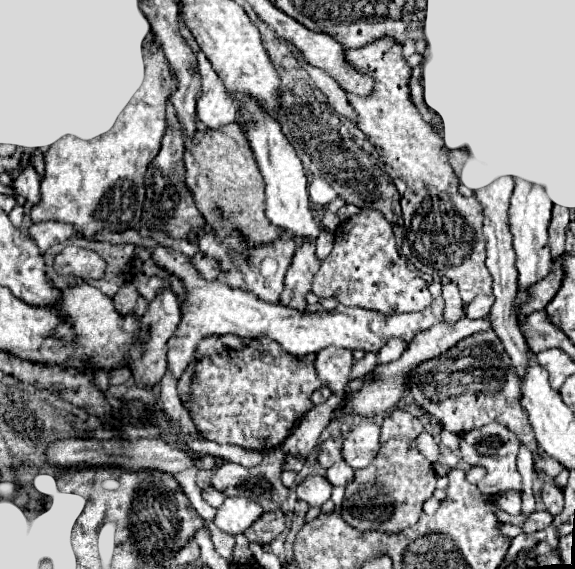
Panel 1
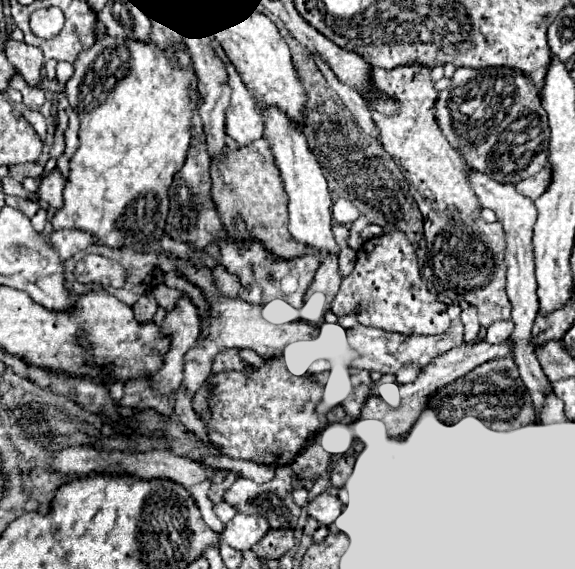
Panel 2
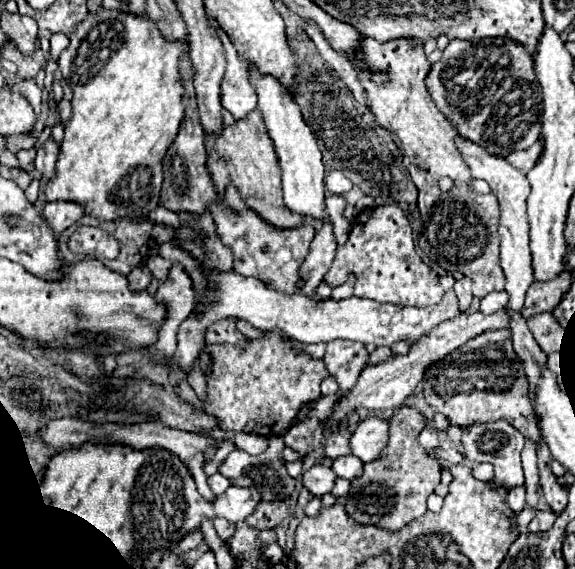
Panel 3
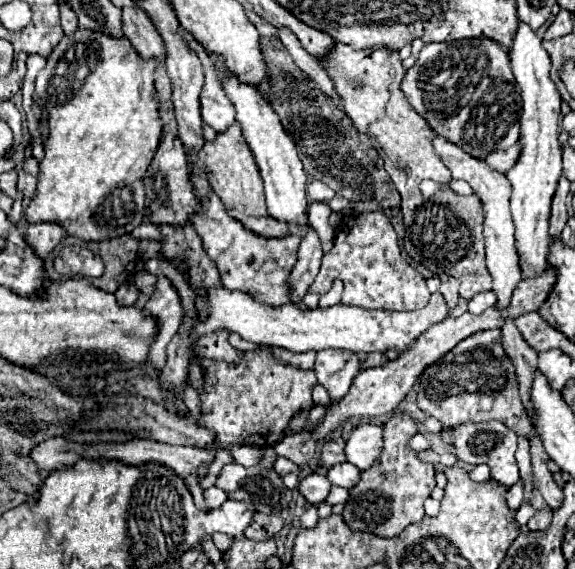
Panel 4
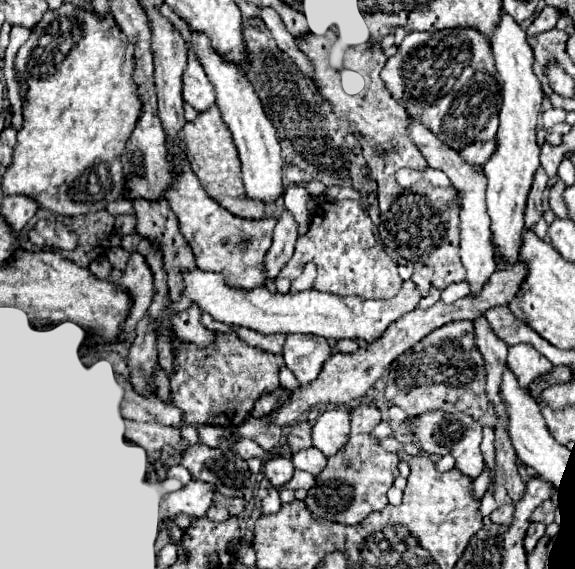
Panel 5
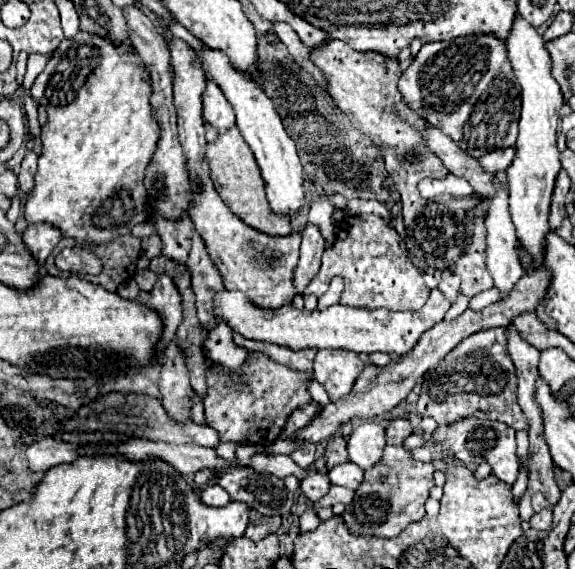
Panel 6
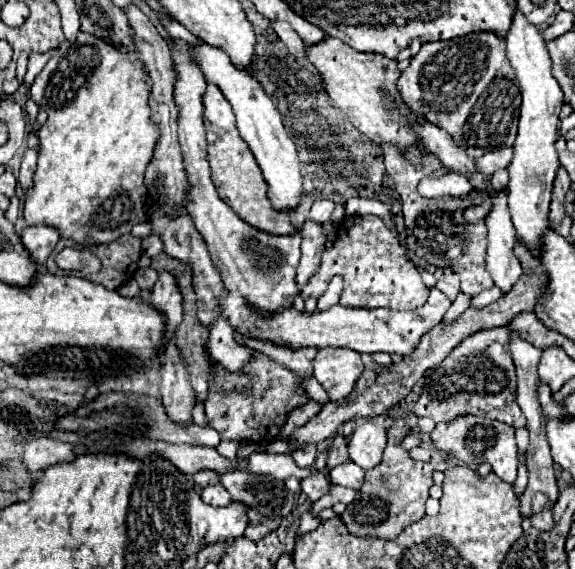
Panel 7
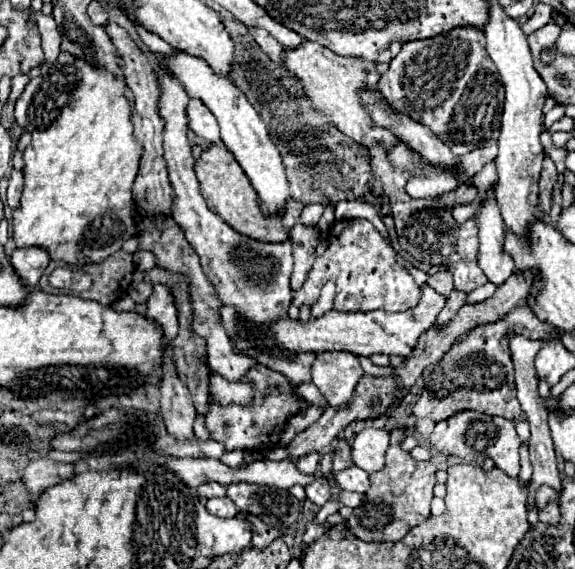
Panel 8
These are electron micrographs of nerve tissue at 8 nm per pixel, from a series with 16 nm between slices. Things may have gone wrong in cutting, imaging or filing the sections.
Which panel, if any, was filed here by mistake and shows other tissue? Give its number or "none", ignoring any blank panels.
none

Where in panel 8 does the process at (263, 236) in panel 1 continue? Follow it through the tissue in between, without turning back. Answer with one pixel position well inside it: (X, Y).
(223, 185)

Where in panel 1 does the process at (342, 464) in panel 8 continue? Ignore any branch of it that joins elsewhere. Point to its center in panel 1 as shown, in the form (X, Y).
(331, 450)

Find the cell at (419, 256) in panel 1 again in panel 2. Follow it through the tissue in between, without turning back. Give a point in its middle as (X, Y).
(465, 259)

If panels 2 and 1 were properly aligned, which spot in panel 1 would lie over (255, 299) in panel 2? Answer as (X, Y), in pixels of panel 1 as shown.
(235, 283)

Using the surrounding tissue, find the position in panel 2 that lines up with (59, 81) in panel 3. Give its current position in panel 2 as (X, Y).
(65, 109)

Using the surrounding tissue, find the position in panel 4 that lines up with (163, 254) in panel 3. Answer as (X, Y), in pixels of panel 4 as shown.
(149, 270)

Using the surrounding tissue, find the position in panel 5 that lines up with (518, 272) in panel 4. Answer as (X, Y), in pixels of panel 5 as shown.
(491, 265)

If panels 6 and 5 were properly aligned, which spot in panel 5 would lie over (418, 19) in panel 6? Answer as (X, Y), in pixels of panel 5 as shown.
(403, 8)

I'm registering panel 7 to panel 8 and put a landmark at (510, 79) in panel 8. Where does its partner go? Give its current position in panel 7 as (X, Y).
(528, 84)

